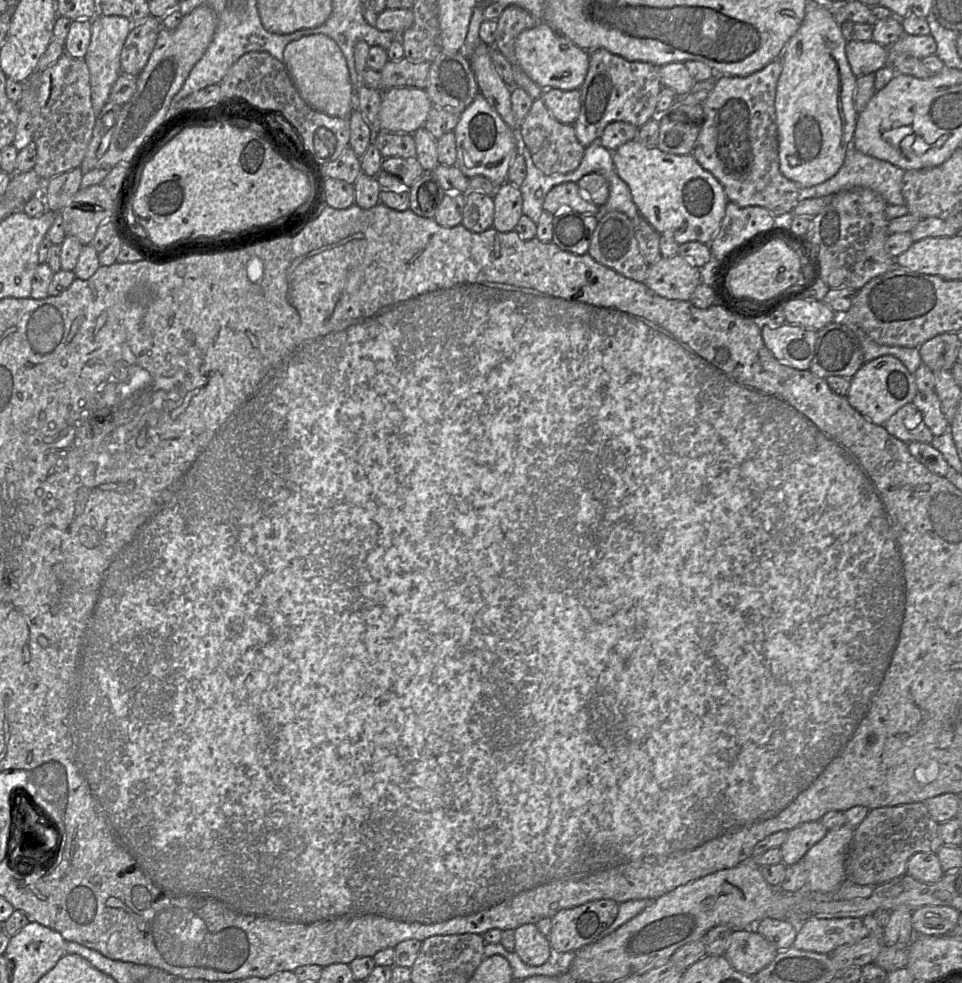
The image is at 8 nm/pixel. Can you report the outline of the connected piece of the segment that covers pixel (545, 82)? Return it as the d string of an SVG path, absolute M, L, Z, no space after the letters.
M544 21L518 35L515 56L519 66L542 89L580 89L589 68L589 52L576 46Z

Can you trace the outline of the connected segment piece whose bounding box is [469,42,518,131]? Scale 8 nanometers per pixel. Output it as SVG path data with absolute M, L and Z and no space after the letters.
M480 42L469 57L479 92L497 111L504 122L514 131L518 130L511 105L511 92L498 74L489 53L490 46Z

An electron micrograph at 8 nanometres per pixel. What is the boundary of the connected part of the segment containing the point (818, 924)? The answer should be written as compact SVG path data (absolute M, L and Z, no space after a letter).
M810 917L798 925L792 947L829 954L845 944L852 944L868 936L859 917Z

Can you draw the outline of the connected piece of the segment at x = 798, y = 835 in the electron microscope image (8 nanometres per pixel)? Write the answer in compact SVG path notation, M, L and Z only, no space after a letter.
M820 820L804 822L788 831L781 844L782 863L792 866L798 863L806 852L828 832Z

